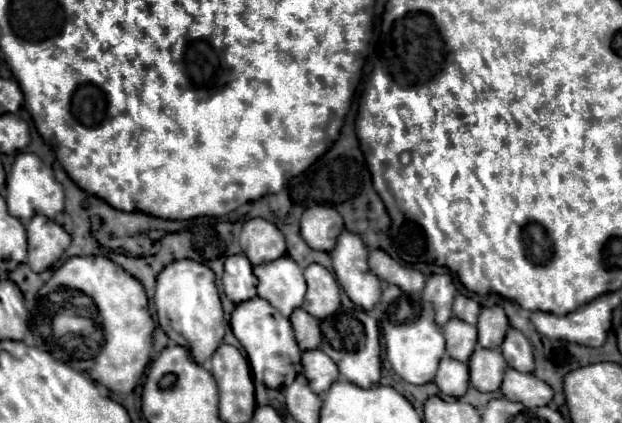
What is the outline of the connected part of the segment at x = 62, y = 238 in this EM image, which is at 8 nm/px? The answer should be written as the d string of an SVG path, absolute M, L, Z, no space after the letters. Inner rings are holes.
M35 216L27 226L29 244L29 268L33 272L45 272L51 268L71 244L71 236L57 222Z

